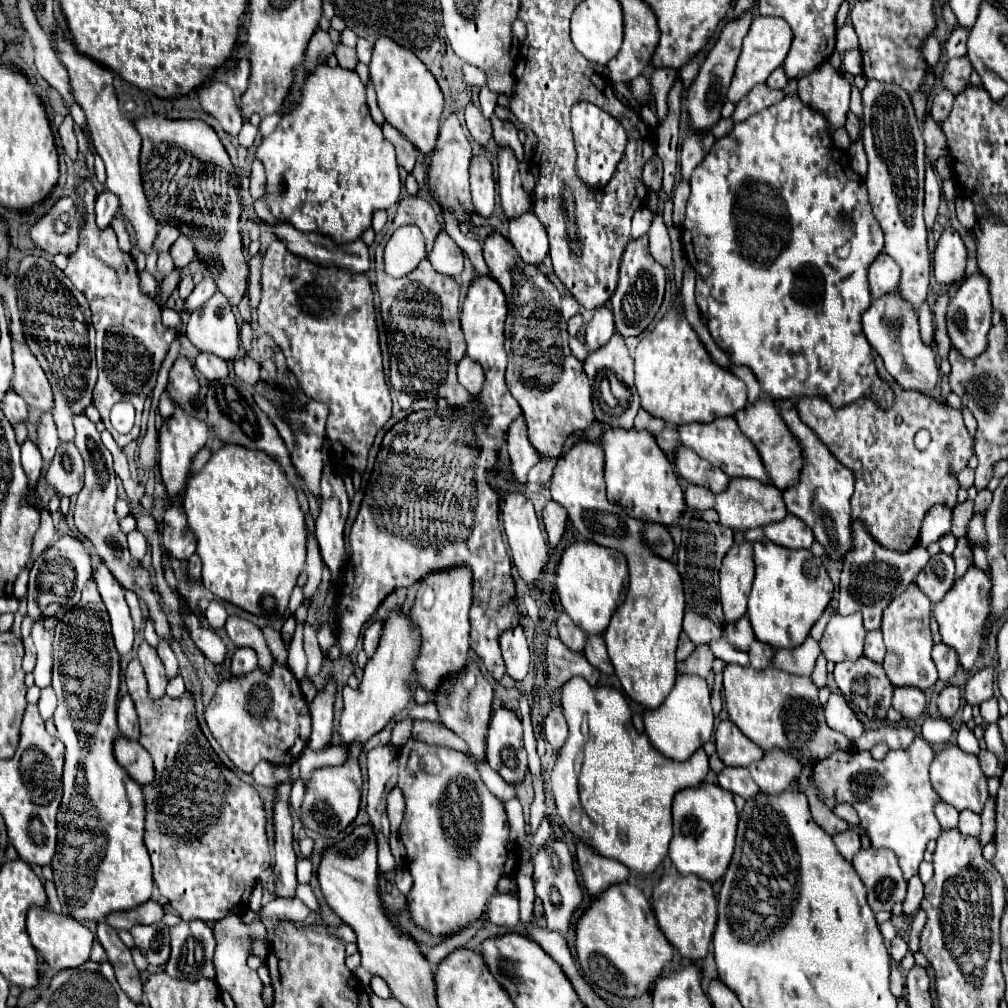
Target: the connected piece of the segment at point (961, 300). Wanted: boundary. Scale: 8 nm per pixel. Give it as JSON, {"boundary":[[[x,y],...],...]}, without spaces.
{"boundary":[[[981,273],[969,275],[957,289],[957,293],[951,297],[947,305],[947,333],[951,339],[951,345],[961,351],[961,355],[967,355],[967,359],[975,359],[981,355],[989,343],[987,335],[991,329],[991,299],[989,299],[989,281]]]}

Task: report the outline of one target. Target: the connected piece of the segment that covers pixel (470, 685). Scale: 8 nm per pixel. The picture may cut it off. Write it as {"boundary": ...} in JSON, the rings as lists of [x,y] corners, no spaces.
{"boundary":[[[469,663],[459,677],[443,681],[443,685],[439,687],[439,691],[433,699],[435,699],[435,705],[439,709],[443,725],[465,739],[465,743],[469,745],[469,751],[475,759],[479,759],[479,761],[485,759],[485,735],[487,735],[489,719],[491,719],[493,689],[491,689],[489,681],[481,675],[479,665]]]}

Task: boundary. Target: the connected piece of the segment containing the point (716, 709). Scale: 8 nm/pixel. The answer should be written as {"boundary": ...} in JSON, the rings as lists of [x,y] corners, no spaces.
{"boundary":[[[722,672],[715,674],[714,687],[711,693],[711,707],[715,717],[719,716],[723,707],[722,679],[723,679]]]}

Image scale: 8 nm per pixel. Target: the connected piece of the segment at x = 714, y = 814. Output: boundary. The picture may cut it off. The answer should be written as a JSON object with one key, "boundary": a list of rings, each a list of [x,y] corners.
{"boundary":[[[699,785],[679,791],[673,801],[673,839],[669,845],[669,857],[677,871],[681,875],[697,875],[709,883],[719,881],[733,857],[737,823],[739,817],[731,791],[719,785]]]}

